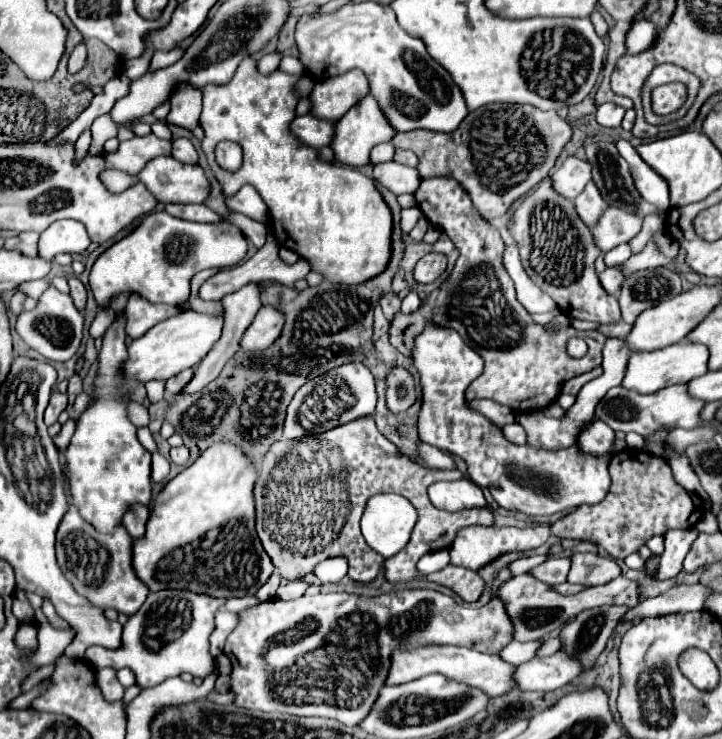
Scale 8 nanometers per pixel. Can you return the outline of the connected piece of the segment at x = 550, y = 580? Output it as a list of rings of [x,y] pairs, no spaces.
[[[550,556],[544,564],[536,566],[532,572],[534,572],[534,576],[538,576],[538,580],[556,586],[556,584],[566,582],[568,570],[570,570],[570,558],[554,558],[554,556]]]

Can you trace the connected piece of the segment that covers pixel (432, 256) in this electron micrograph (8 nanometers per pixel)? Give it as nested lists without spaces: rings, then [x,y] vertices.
[[[430,252],[422,256],[414,266],[414,280],[418,284],[432,284],[446,270],[446,262],[448,262],[446,254]]]

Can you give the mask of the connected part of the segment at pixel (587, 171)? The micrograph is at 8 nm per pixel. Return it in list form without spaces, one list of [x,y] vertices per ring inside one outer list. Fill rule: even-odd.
[[[570,156],[560,170],[556,170],[552,174],[554,180],[554,188],[558,188],[558,192],[562,192],[562,196],[566,198],[576,198],[584,186],[592,180],[592,166],[586,160]]]

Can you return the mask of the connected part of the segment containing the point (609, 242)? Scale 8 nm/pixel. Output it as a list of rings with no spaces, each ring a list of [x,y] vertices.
[[[608,208],[602,220],[592,228],[594,240],[602,252],[608,252],[610,248],[630,242],[642,228],[642,220],[638,216],[630,216],[628,212],[622,212],[620,208]]]

